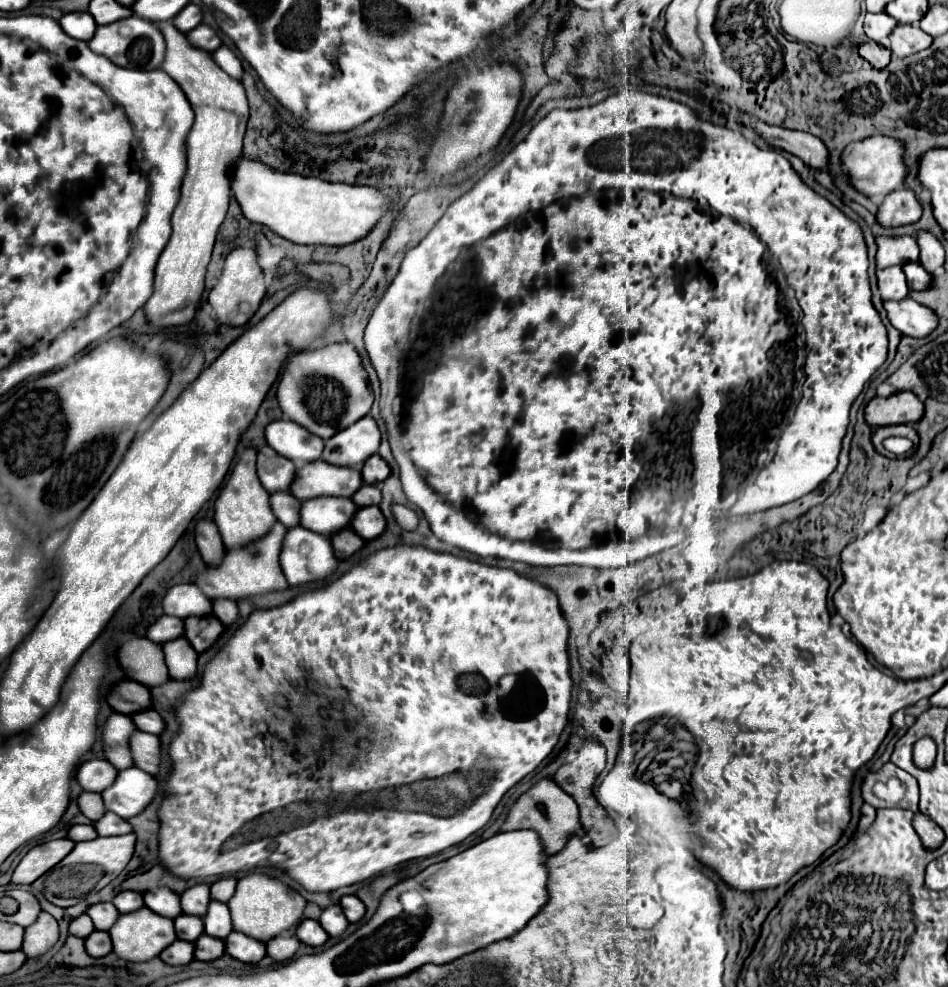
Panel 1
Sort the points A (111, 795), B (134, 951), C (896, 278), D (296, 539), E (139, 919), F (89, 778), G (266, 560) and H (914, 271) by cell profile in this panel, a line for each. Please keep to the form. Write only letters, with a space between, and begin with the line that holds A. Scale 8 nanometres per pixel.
A
B E
C
D
F
G
H

